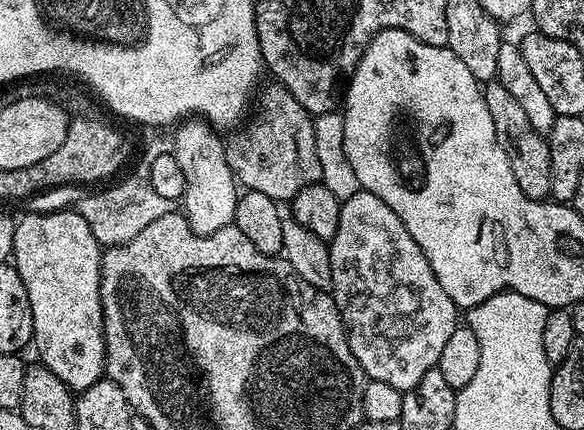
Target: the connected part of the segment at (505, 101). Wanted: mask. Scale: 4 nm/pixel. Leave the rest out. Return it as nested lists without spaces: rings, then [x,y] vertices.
[[[491,81],[483,87],[486,108],[490,108],[490,120],[494,120],[494,132],[498,132],[498,144],[502,144],[502,152],[506,152],[506,160],[510,160],[510,169],[514,171],[514,180],[518,180],[518,188],[530,196],[530,200],[545,201],[550,195],[550,148],[545,135],[534,132],[526,112],[514,100],[507,88],[502,88],[498,81]]]

